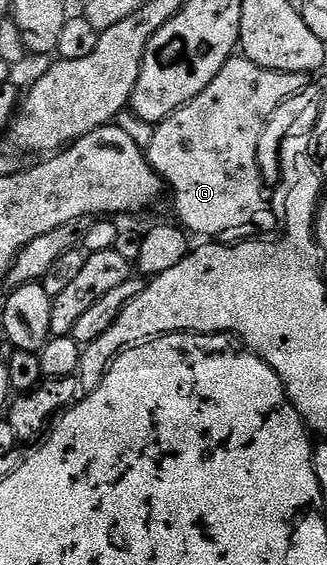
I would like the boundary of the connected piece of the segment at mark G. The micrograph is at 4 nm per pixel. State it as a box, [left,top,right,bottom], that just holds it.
[145,56,311,244]

